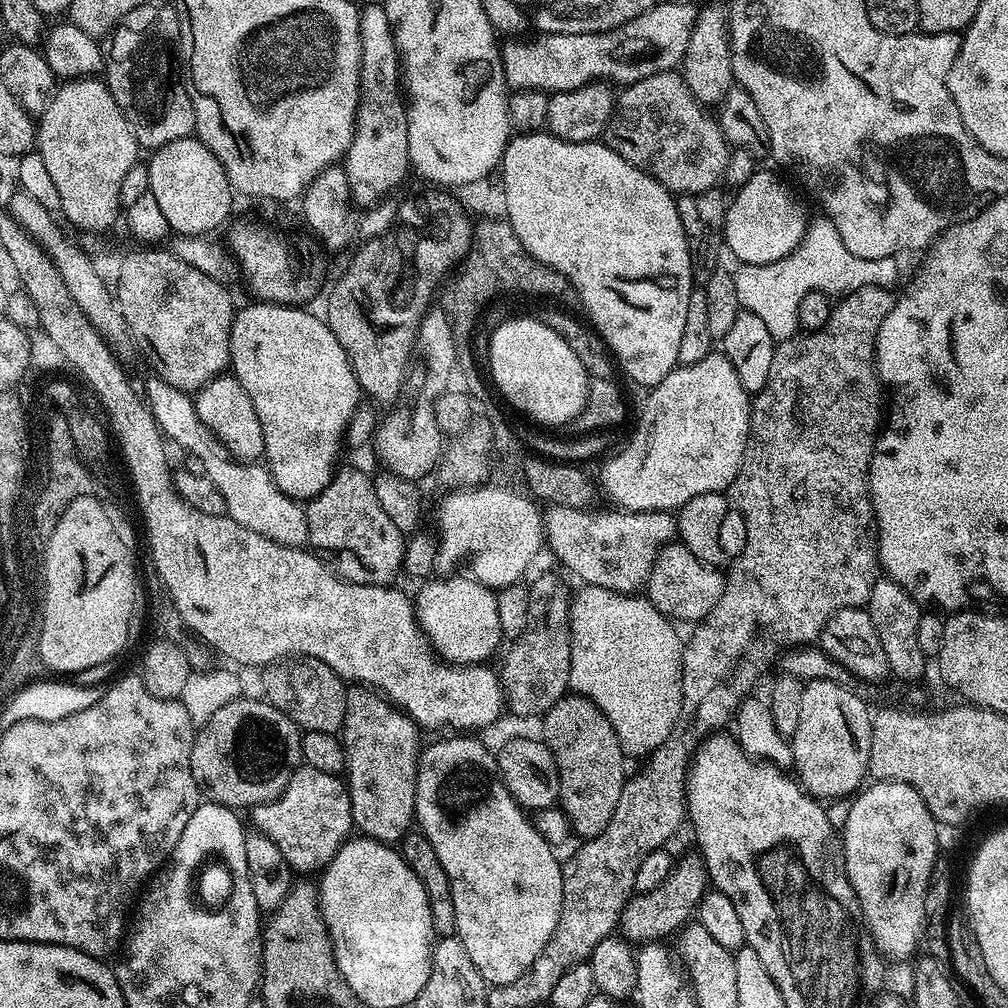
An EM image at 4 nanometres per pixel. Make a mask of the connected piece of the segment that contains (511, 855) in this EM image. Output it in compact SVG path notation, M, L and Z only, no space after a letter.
M452 734L449 740L440 740L423 749L416 765L415 823L424 836L430 838L442 870L448 875L452 891L455 935L466 946L470 960L489 986L509 984L522 974L542 954L546 942L558 926L562 910L564 870L556 861L553 845L538 832L535 823L526 817L525 809L517 804L500 781L496 758L484 744L471 740L468 734Z

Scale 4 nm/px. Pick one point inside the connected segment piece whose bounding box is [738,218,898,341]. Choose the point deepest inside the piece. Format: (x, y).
(820, 262)

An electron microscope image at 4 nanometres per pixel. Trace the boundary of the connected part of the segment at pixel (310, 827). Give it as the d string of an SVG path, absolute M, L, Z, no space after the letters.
M301 766L293 774L292 781L285 786L281 796L251 809L251 827L270 838L270 842L274 842L278 850L282 850L282 858L286 858L293 873L323 869L349 837L351 832L348 831L353 831L352 799L347 783L338 777L340 776L336 772Z

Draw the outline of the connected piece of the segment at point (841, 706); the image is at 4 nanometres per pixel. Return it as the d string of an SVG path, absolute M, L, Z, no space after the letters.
M809 680L804 685L798 726L790 738L792 768L800 787L821 802L851 797L870 772L873 713L854 693L852 688L826 680Z

